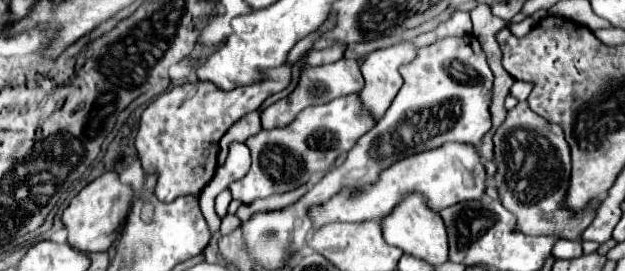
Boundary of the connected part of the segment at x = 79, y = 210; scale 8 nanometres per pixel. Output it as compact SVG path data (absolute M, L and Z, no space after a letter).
M106 172L84 186L62 212L62 222L68 230L68 244L84 254L108 252L118 238L118 230L122 230L122 218L126 218L130 198L134 198L134 190L128 184L122 184L114 172Z

